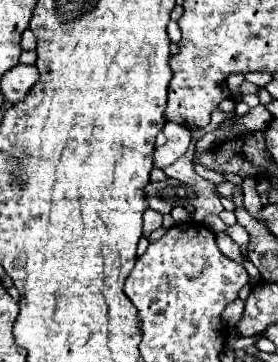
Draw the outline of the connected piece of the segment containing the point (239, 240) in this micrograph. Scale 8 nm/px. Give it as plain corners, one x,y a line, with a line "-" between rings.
236,223
234,226
227,227
225,233
228,234
239,246
249,242
249,235
245,228

